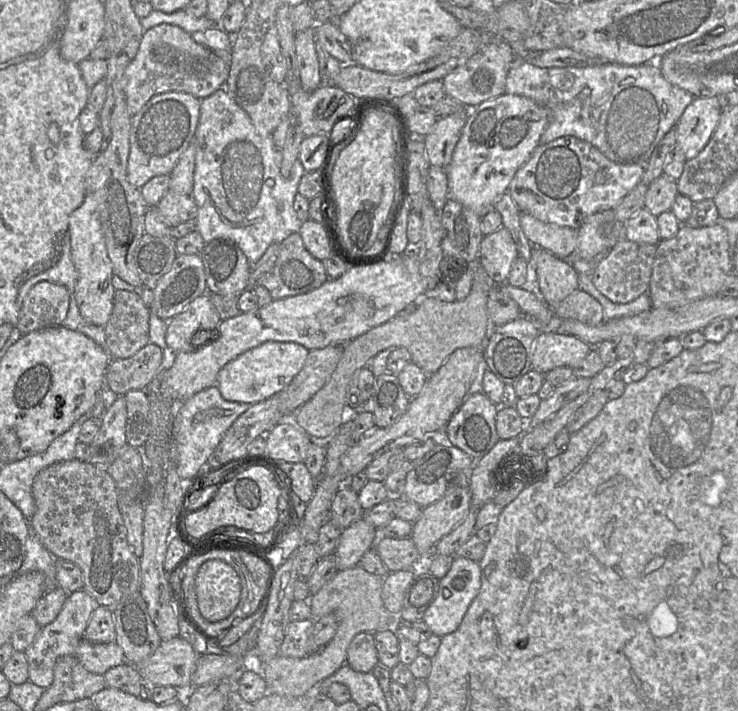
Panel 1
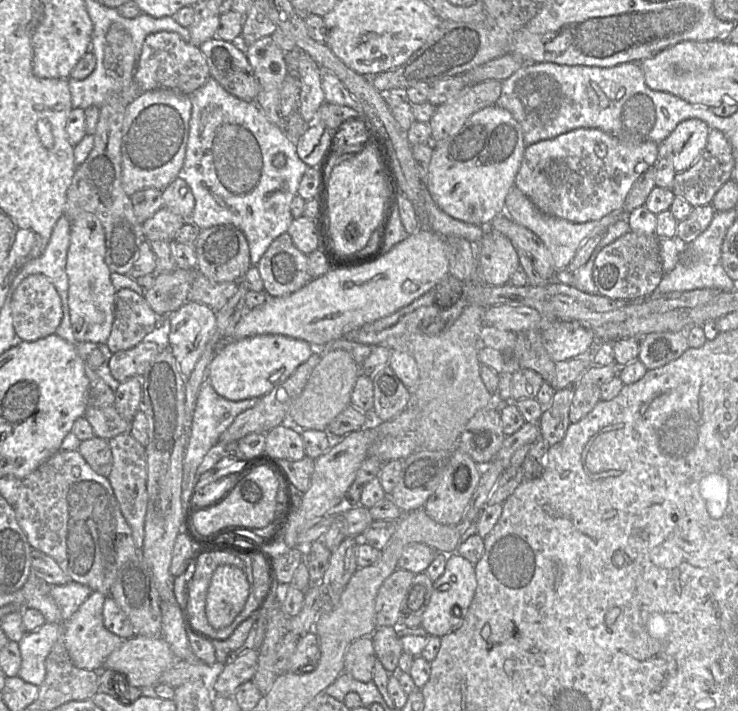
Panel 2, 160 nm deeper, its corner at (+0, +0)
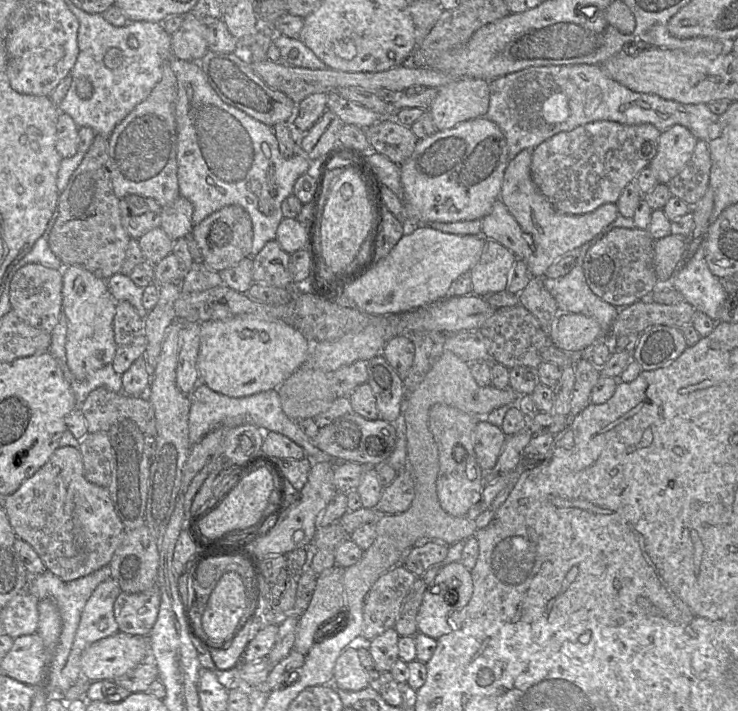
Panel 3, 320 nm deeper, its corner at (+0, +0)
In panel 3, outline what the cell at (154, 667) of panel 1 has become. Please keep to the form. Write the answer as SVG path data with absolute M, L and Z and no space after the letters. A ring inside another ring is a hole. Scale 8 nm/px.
M122 632L88 646L81 655L81 670L91 682L115 680L149 658L148 636Z

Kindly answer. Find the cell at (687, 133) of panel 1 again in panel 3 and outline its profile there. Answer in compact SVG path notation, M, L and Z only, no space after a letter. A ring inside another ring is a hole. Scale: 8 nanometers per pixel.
M674 125L661 132L656 156L648 167L660 184L678 175L691 159L698 139L682 125Z

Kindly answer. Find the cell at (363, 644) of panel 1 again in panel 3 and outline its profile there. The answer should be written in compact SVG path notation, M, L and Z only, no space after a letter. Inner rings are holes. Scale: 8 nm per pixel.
M349 645L340 654L332 684L336 689L346 691L359 691L369 686L368 675L358 655L358 645Z

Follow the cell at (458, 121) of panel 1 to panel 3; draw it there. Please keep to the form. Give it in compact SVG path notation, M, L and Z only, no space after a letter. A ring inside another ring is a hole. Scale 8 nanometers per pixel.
M460 78L438 89L429 114L438 131L485 117L490 102L490 81Z

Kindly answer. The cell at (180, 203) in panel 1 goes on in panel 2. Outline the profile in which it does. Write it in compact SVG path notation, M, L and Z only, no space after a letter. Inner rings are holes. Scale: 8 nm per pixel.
M163 206L142 223L144 238L149 242L156 240L172 242L177 231L185 222L182 216Z

